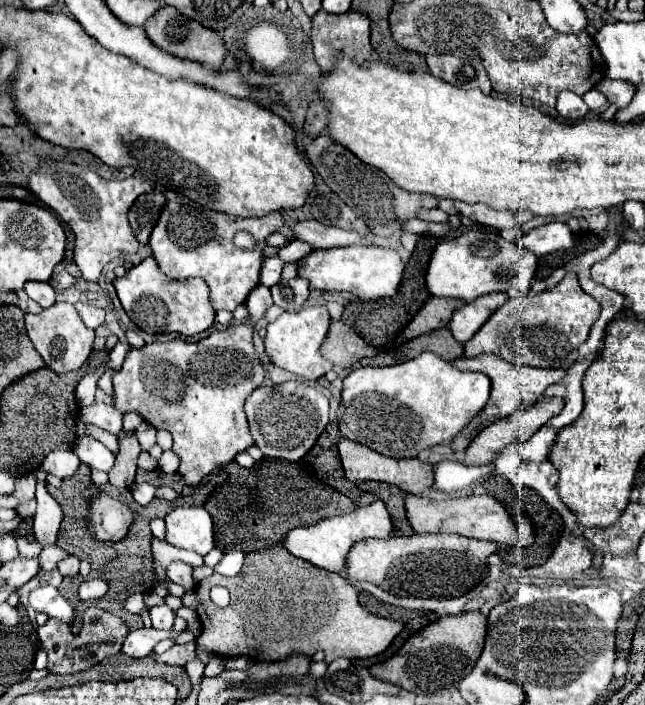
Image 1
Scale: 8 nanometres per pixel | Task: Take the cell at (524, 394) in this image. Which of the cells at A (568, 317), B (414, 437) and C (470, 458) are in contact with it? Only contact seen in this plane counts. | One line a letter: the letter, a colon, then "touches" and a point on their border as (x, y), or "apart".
A: touches (514, 363)
B: touches (485, 375)
C: touches (501, 418)

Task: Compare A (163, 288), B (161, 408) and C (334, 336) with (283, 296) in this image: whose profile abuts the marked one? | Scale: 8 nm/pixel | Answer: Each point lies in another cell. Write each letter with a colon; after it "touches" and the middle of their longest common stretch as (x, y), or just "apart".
A: apart
B: touches (271, 296)
C: apart

